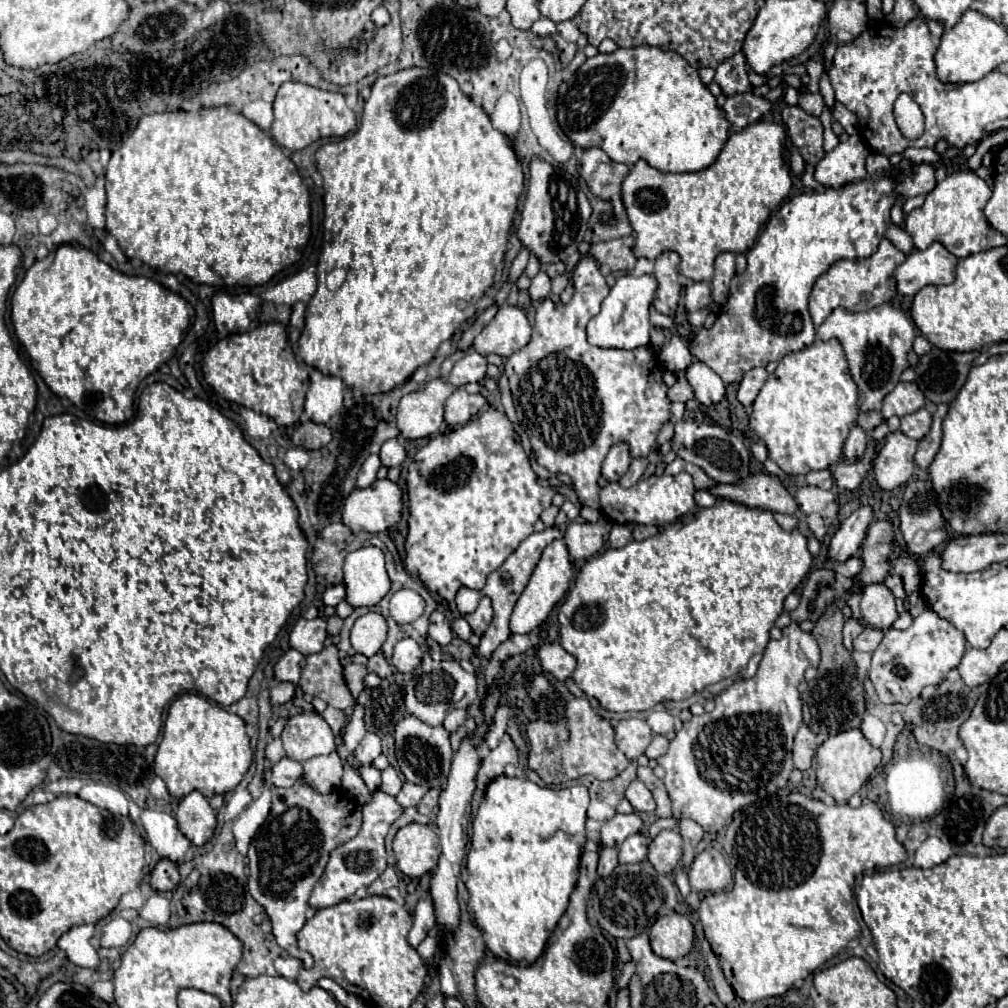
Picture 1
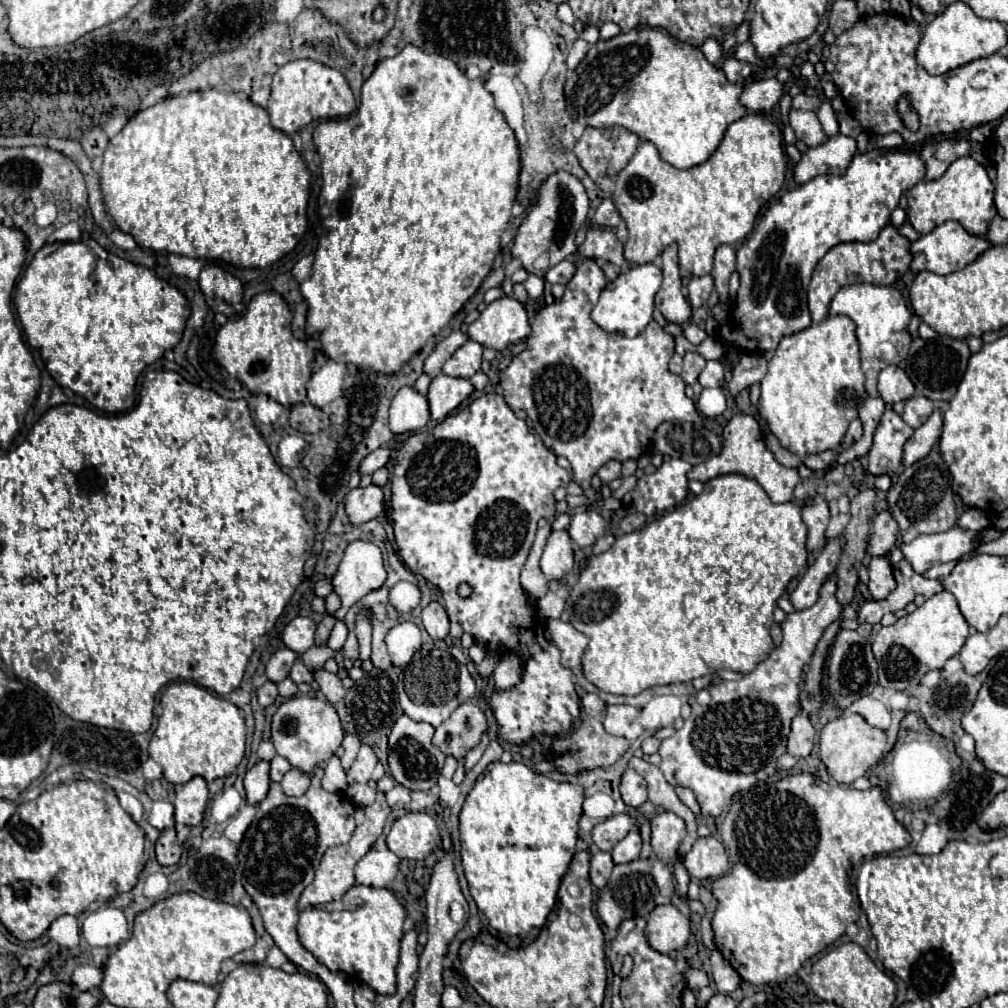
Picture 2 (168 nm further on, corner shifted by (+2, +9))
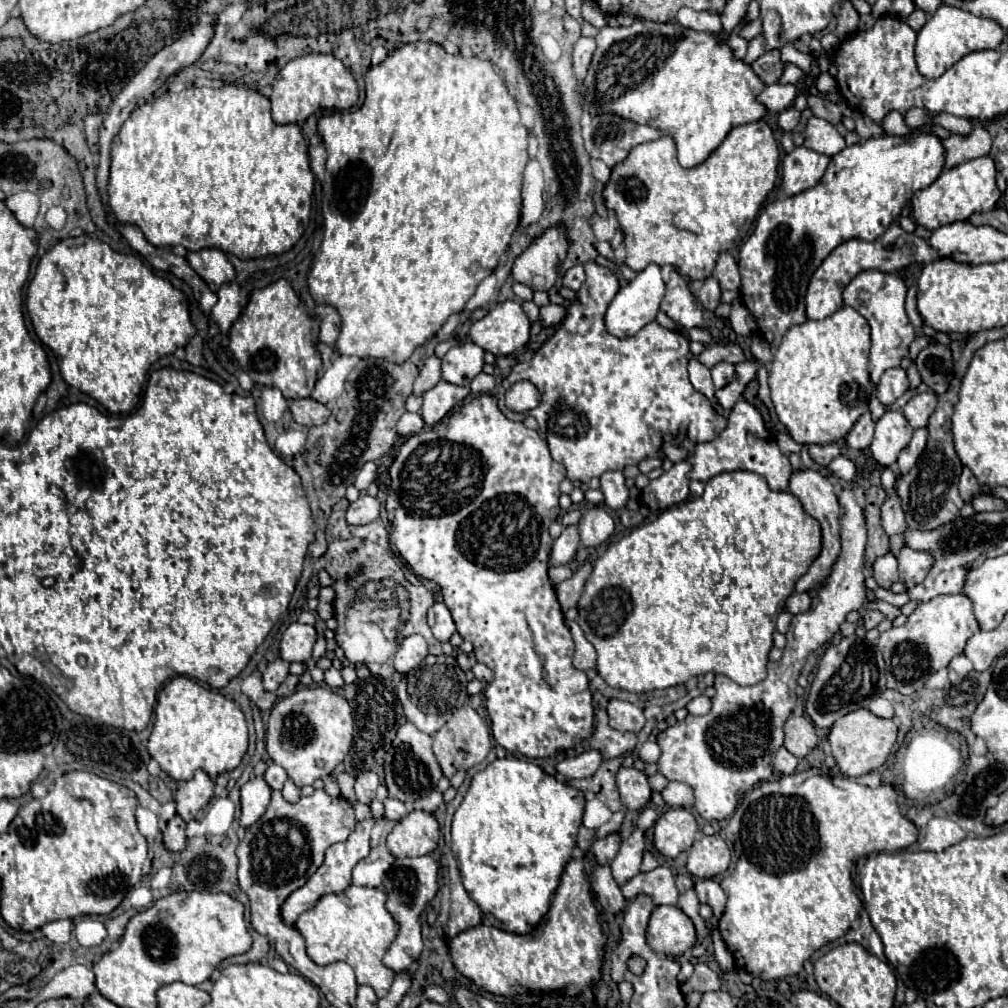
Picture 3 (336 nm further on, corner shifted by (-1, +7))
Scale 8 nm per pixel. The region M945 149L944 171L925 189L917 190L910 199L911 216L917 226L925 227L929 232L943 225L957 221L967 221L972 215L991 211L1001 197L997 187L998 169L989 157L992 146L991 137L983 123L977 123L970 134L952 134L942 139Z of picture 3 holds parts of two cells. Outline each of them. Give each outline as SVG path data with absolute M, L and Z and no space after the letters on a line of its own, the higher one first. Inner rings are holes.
M977 123L970 134L952 134L942 139L945 149L944 170L953 169L961 163L989 156L992 146L991 137L983 123Z
M989 156L977 157L961 165L947 169L925 189L917 190L910 199L911 216L917 226L925 227L929 232L939 229L943 225L950 225L957 221L967 221L972 215L991 211L1001 197L997 187L996 175L998 169Z

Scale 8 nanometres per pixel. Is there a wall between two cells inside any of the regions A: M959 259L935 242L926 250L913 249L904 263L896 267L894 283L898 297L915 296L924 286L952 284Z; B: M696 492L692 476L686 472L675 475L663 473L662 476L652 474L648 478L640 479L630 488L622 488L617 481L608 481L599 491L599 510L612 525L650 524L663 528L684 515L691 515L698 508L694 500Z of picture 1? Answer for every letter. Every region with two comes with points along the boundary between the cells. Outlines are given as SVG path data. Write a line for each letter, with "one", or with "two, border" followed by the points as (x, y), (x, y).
A: one
B: one

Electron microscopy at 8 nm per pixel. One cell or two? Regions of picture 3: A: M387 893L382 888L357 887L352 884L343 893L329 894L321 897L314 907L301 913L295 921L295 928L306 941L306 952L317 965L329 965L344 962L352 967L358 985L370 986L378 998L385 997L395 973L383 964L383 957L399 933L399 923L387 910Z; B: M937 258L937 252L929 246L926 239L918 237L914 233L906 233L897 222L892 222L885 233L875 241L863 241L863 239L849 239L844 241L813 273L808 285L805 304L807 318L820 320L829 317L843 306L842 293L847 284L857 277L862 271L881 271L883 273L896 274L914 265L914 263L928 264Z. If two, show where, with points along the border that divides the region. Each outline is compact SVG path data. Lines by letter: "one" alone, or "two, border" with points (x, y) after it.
A: one
B: one

